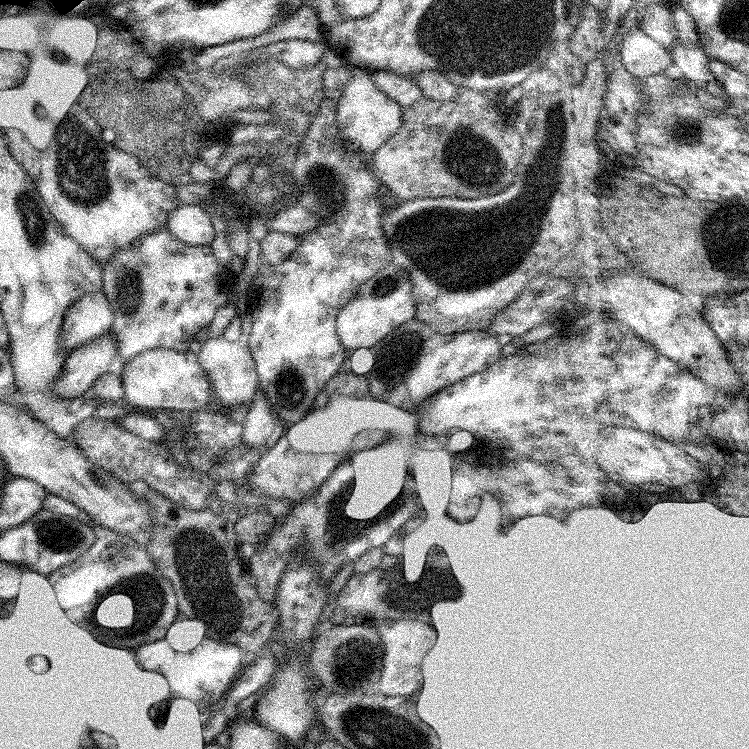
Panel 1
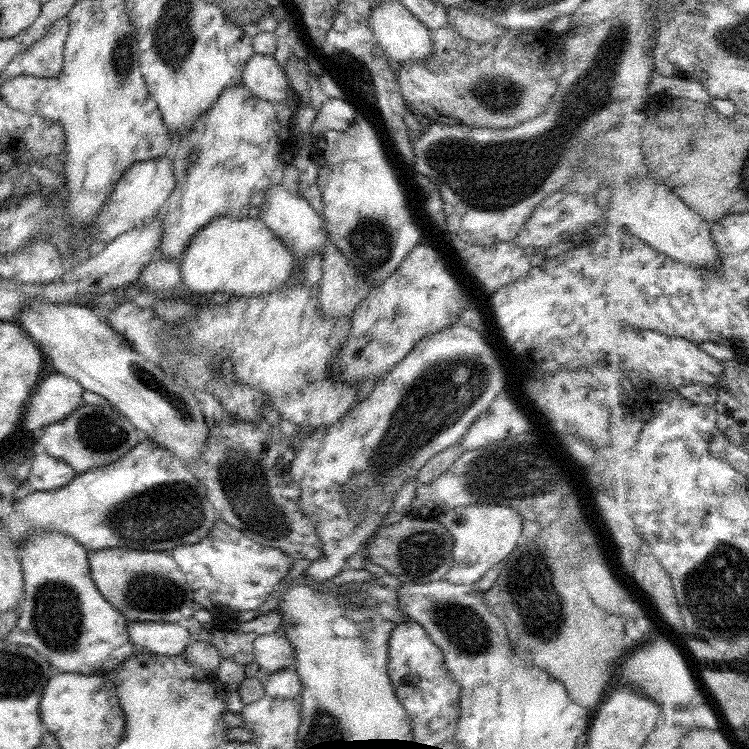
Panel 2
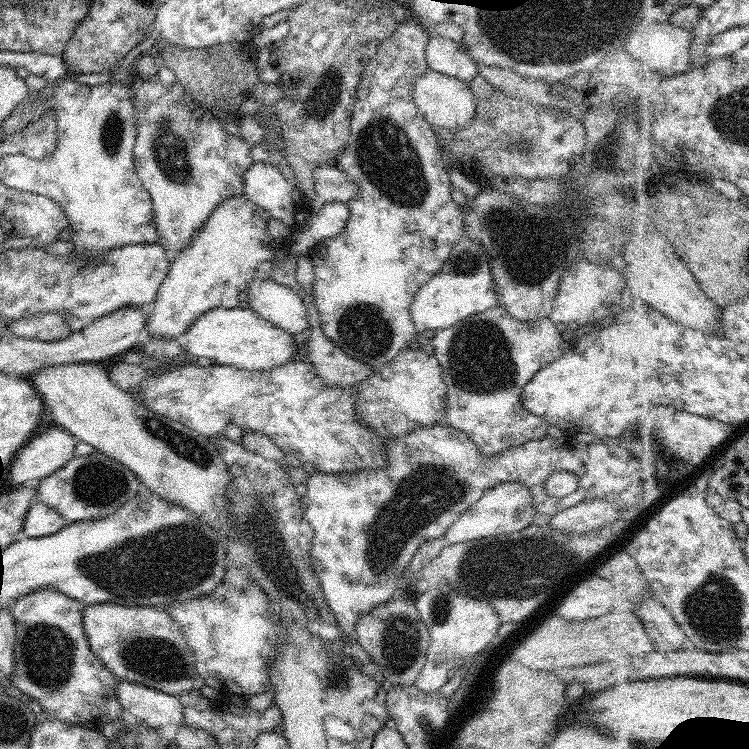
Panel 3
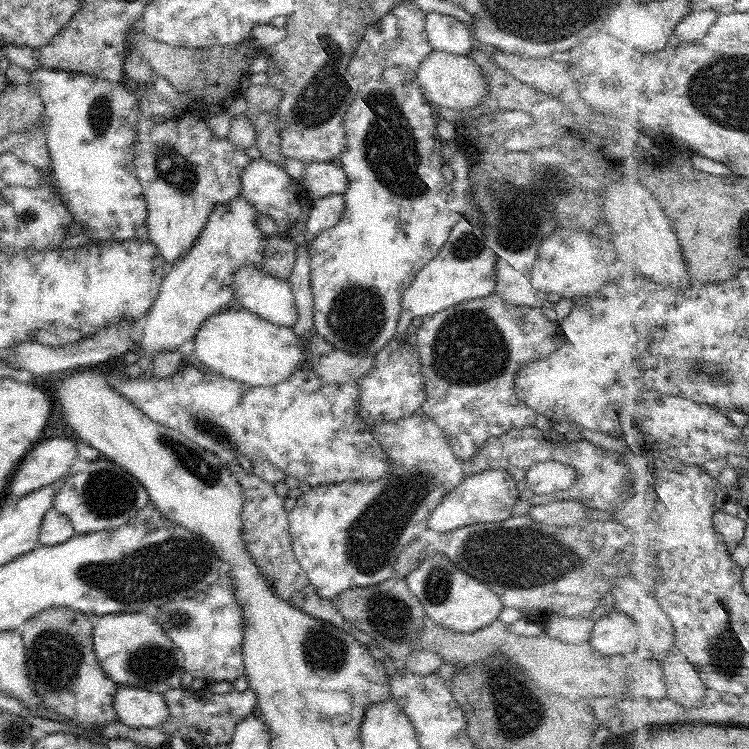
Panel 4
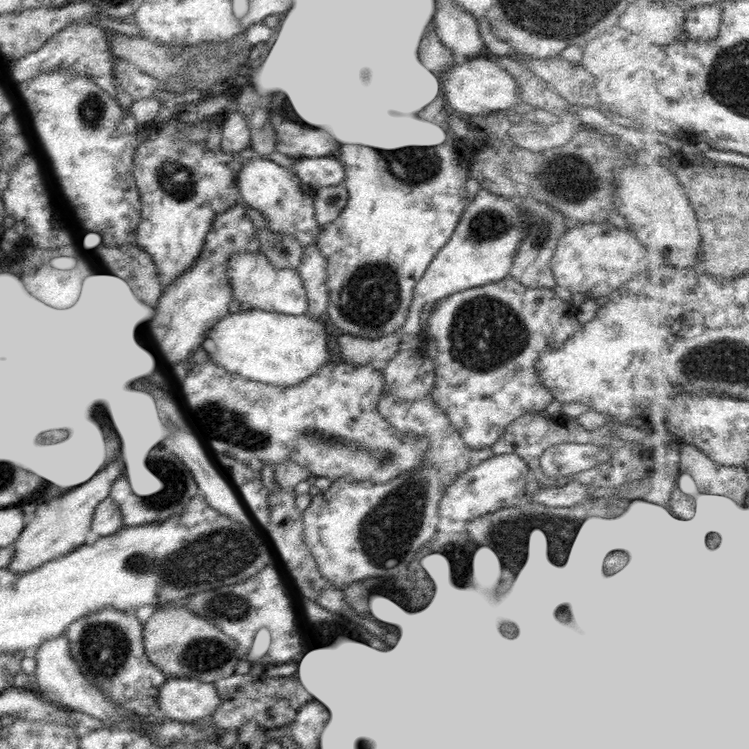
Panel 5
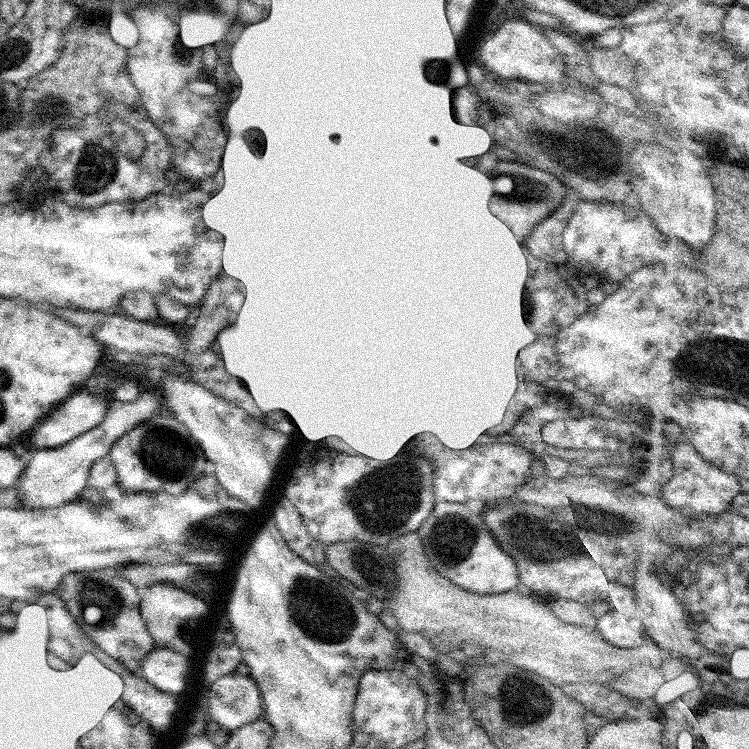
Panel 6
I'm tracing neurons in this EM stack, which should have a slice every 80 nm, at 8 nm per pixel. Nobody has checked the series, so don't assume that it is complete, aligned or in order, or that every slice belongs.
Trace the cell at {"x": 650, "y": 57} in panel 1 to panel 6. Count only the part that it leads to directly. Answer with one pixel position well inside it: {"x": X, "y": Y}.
{"x": 744, "y": 29}

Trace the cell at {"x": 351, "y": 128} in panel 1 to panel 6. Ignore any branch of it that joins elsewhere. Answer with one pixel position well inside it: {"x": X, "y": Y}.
{"x": 519, "y": 52}

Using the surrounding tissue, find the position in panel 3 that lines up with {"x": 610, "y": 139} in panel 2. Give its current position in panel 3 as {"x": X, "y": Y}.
{"x": 625, "y": 210}

